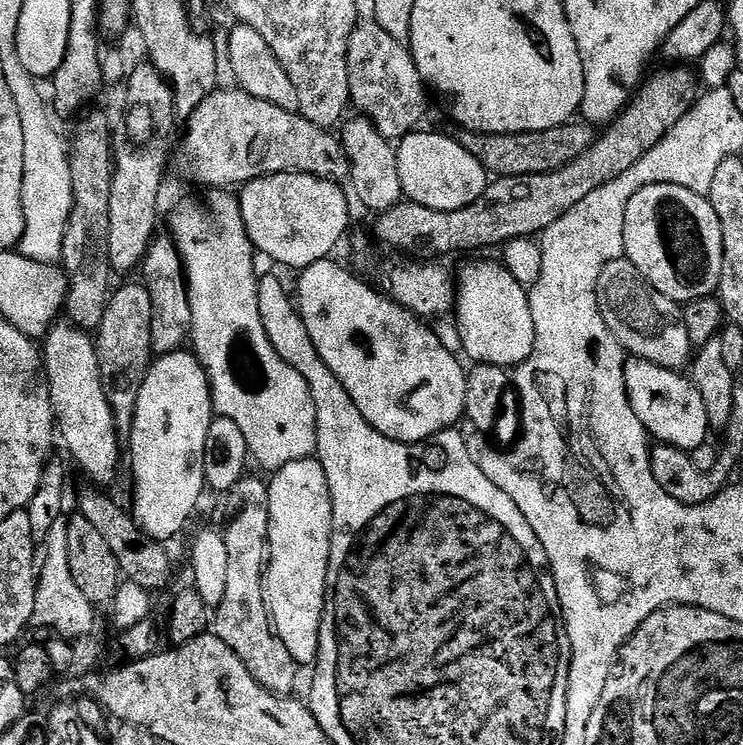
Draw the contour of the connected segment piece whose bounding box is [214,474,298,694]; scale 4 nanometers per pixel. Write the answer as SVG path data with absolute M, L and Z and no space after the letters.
M253 474L245 475L227 493L228 512L232 517L222 528L226 542L226 594L214 612L214 634L234 650L261 686L271 692L291 693L296 684L298 666L276 636L274 621L268 615L264 599L264 574L268 559L268 484Z

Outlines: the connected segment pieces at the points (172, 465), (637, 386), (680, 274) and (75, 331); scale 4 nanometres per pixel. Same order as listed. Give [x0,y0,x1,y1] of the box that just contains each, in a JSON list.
[[130,350,214,542],[624,358,708,454],[624,184,724,306],[42,323,122,485]]

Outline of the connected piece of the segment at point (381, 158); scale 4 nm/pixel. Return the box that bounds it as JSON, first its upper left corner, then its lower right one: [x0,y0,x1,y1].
[338,114,405,214]

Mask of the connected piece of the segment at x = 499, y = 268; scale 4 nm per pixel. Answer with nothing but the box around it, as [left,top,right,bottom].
[454,260,534,370]

